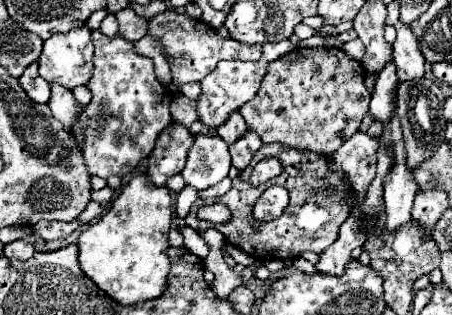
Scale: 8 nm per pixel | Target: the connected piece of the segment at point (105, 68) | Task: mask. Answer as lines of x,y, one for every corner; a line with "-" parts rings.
92,31
94,41
94,75
88,81
92,101
80,111
78,123
72,129
76,145
82,149
86,167
96,177
128,175
142,159
146,159
158,135
172,123
168,87
158,83
152,59
138,55
134,43
124,37
106,37
102,31

